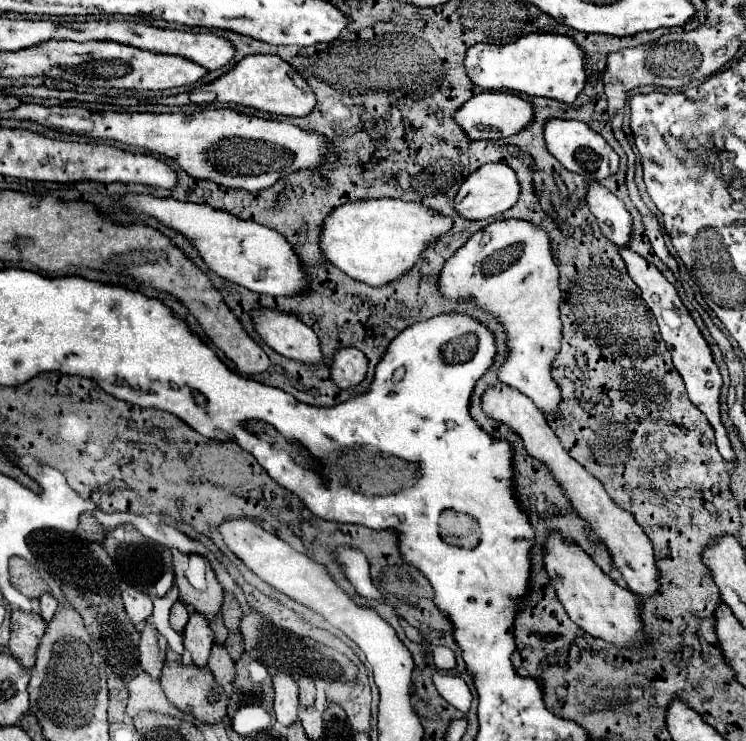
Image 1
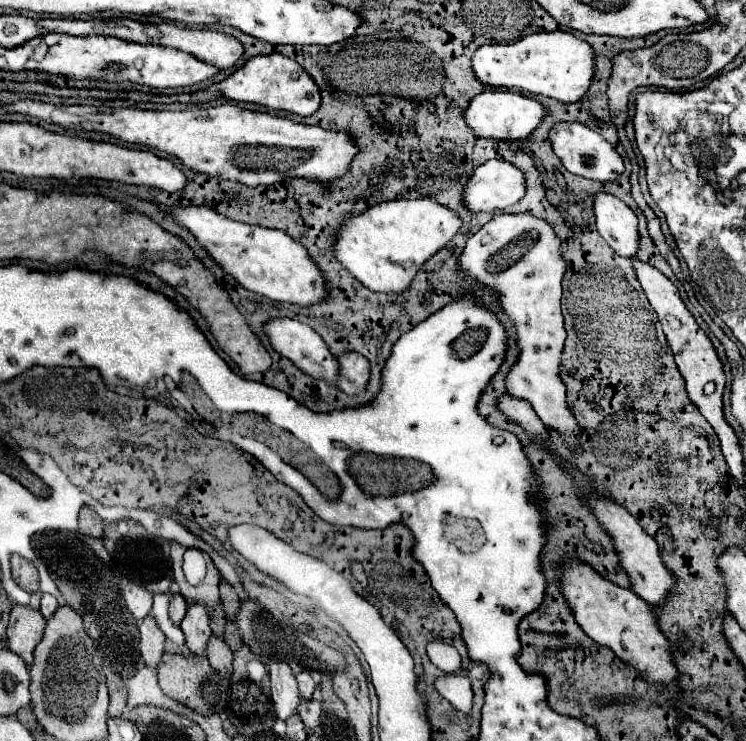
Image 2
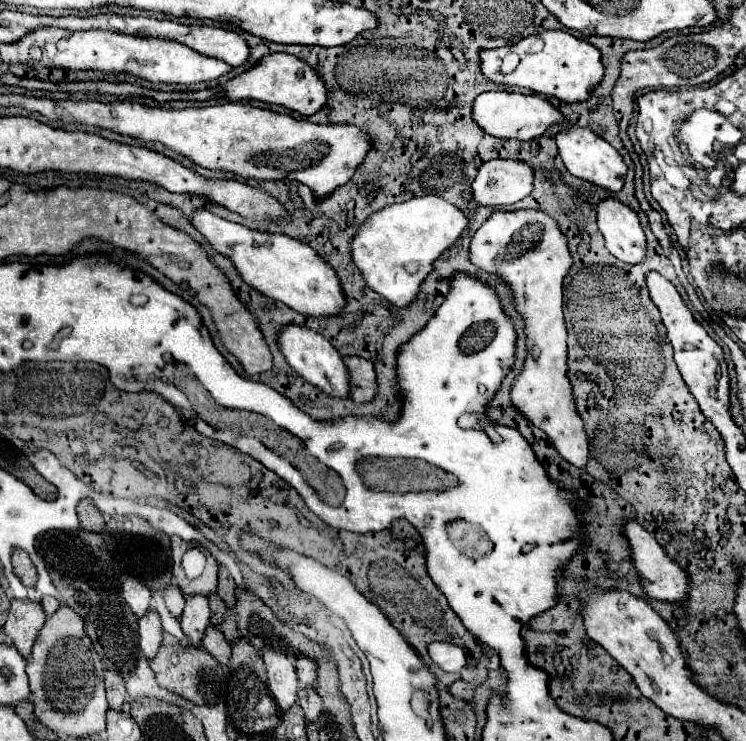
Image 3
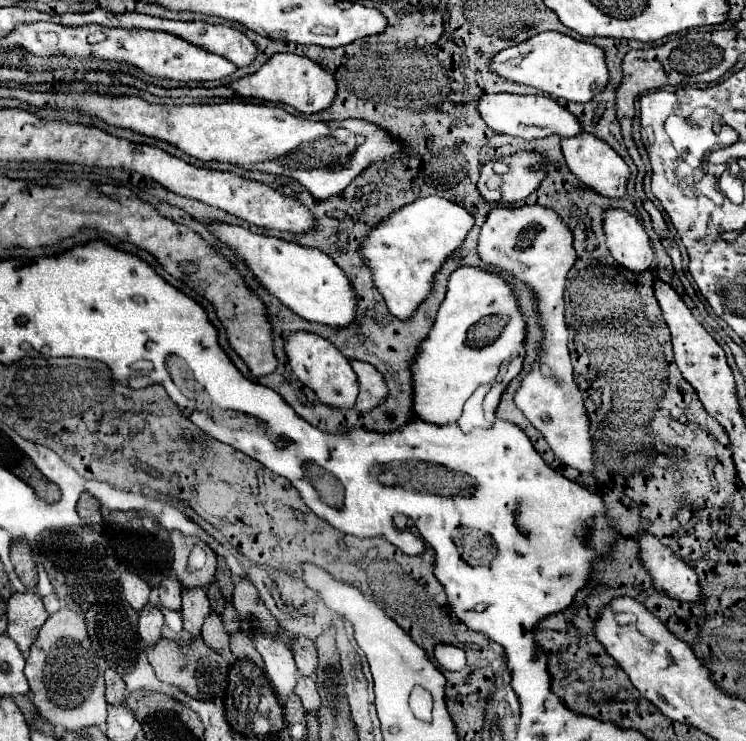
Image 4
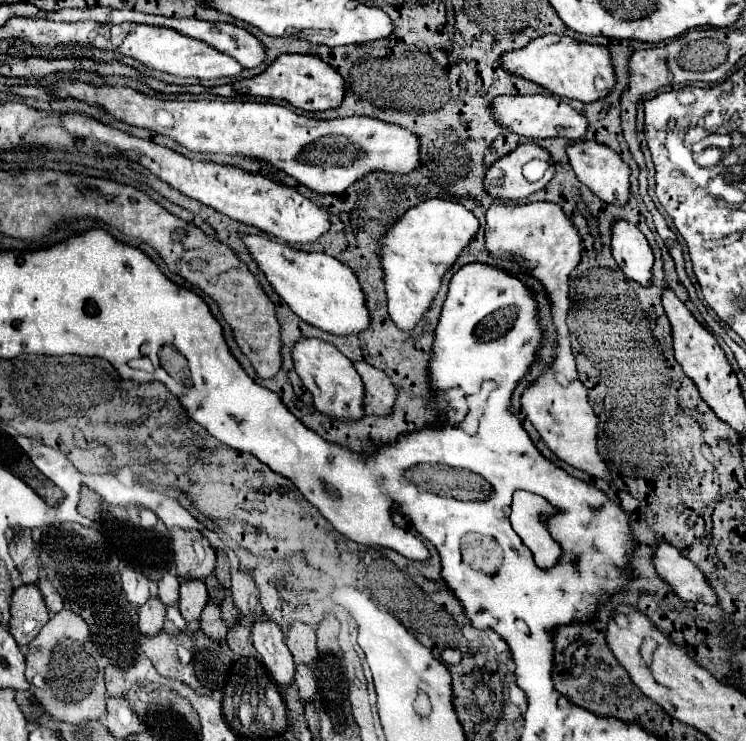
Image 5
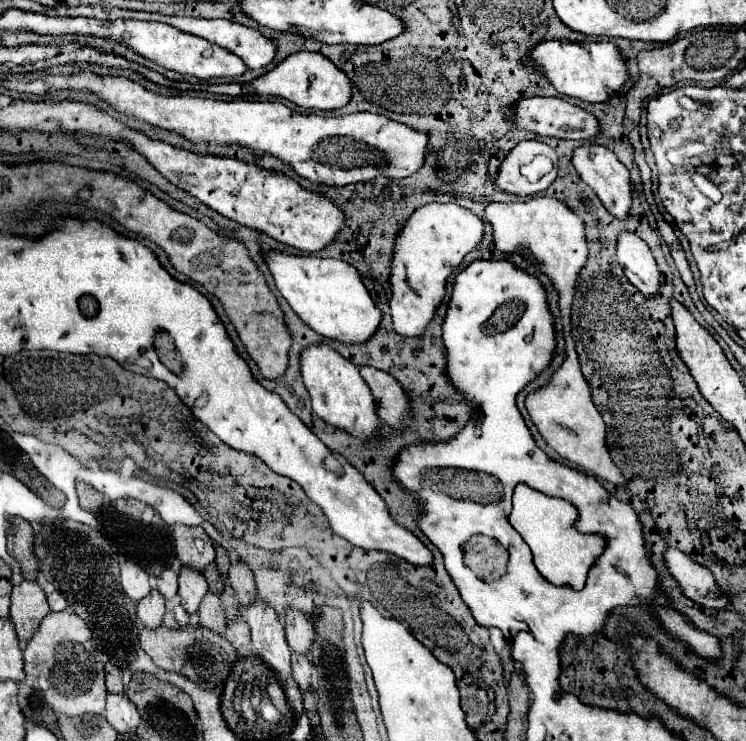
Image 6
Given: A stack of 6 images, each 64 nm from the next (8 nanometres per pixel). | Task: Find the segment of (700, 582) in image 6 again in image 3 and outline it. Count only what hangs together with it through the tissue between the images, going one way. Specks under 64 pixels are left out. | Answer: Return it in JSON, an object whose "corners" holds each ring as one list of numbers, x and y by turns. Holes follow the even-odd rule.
{"corners":[[628,522,624,528,624,534,628,538,628,544,632,546,632,560,634,566,642,578,642,586,646,590,646,594,654,600,668,600,668,602,680,602,688,596,690,590,690,578,688,572,684,568,680,568,680,564,676,564,666,550,656,542,656,538,652,536,652,532,644,530,638,522]]}

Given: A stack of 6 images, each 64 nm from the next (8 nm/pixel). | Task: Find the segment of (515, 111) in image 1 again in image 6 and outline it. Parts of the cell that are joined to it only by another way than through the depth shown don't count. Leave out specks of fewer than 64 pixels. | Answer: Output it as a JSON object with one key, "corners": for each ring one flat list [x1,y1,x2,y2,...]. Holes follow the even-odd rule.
{"corners":[[522,98,516,104,516,128,520,130,532,130,536,134,544,136,556,136,556,138,572,138,572,140,586,140,600,136,600,124,594,114,582,110,580,106,574,106,562,98]]}

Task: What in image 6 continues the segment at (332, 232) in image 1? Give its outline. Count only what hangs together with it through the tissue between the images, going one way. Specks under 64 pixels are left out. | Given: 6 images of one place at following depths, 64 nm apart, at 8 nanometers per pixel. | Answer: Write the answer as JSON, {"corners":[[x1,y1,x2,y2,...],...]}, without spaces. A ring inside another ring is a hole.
{"corners":[[426,204,418,208,400,236,396,238,392,258,392,320,394,330,400,336,420,338,432,322,436,308,446,296,446,284,450,274,460,266,464,256,472,252,484,236,484,222,468,208,458,204]]}

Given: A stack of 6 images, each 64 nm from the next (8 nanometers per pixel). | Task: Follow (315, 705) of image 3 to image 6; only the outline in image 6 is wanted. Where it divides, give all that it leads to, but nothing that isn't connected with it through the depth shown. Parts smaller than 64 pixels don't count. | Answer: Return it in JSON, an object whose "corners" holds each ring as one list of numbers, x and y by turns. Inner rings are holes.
{"corners":[[292,654,292,676,302,690,308,690,312,684,312,662,304,654]]}

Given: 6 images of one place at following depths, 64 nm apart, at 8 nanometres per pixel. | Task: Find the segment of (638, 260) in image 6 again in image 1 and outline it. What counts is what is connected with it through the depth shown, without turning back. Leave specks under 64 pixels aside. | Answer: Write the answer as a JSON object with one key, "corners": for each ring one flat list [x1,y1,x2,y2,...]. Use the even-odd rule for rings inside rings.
{"corners":[[590,180,586,200,590,212,598,220,602,234,620,250,628,248,632,236,632,216,626,210,624,202,618,196,614,196,610,190,606,190,602,184,598,184,596,180]]}

